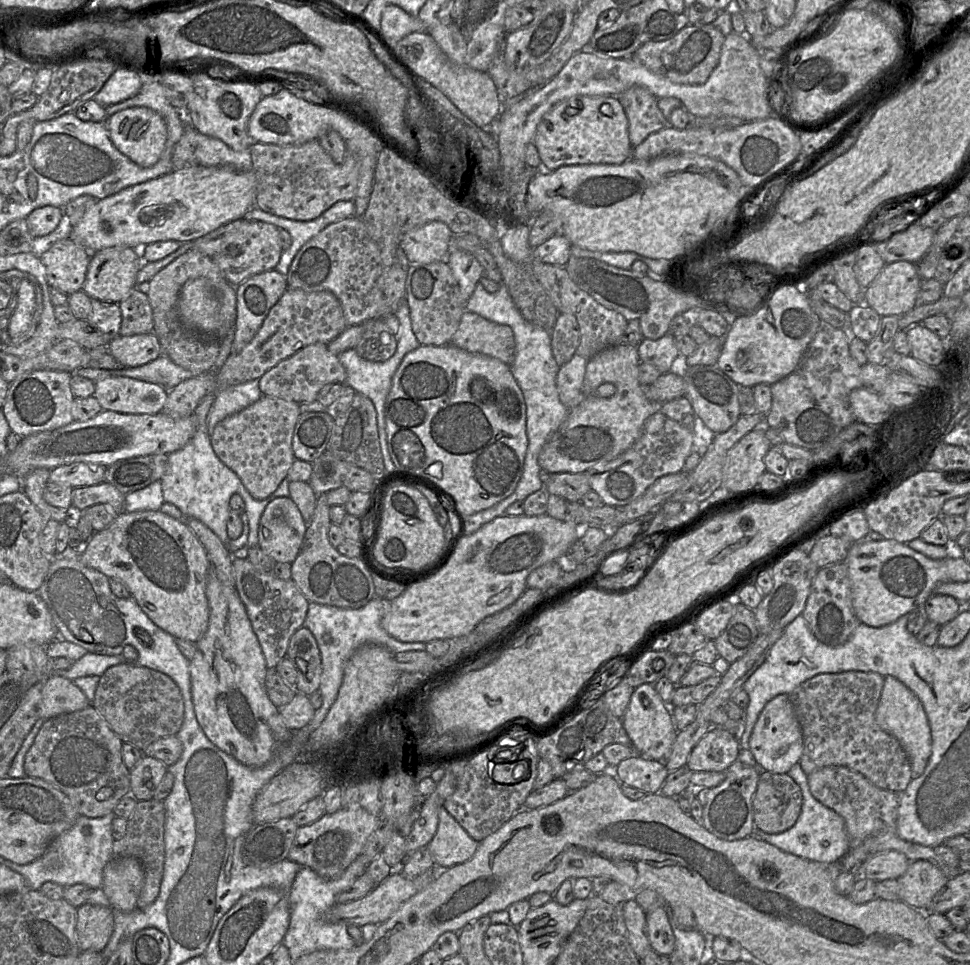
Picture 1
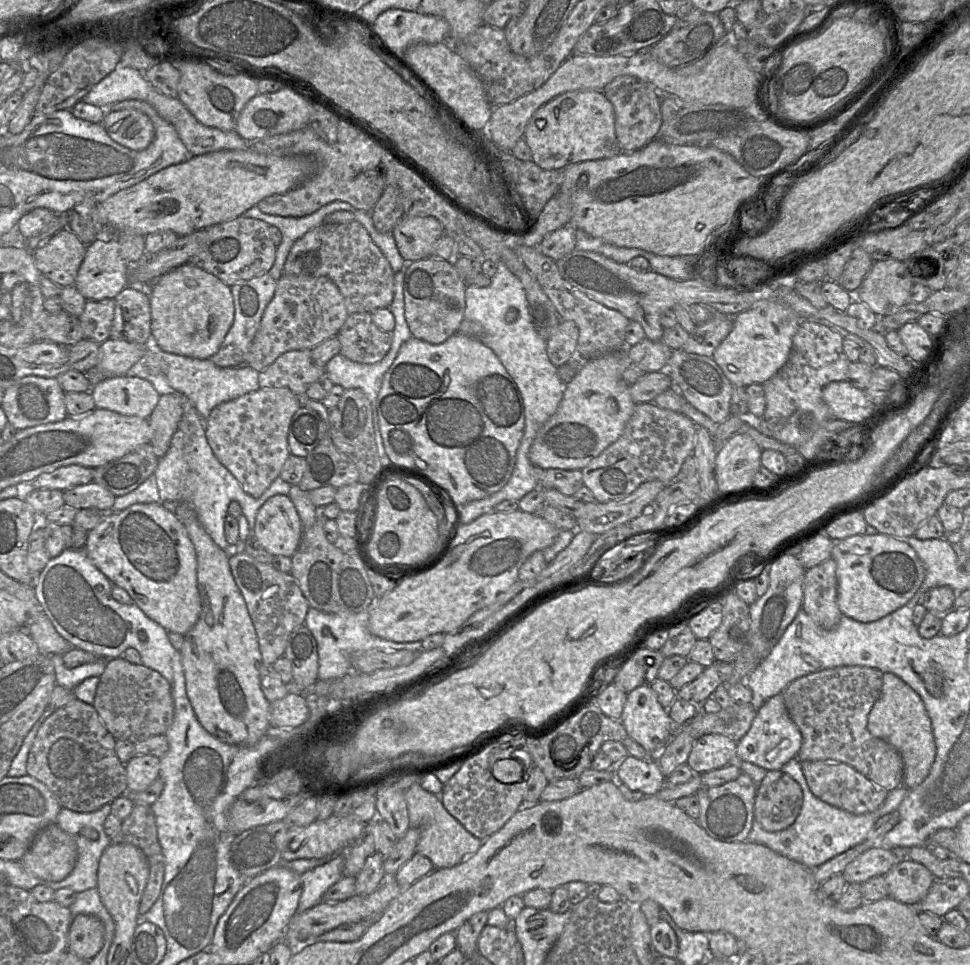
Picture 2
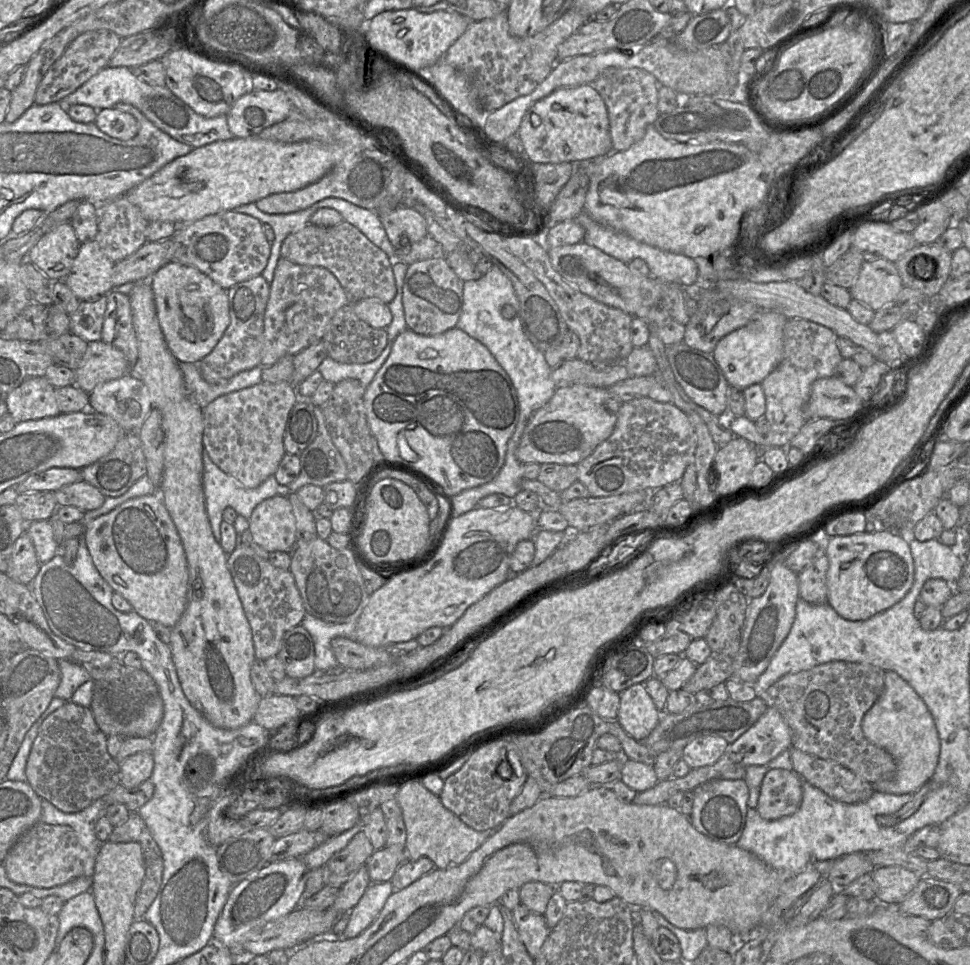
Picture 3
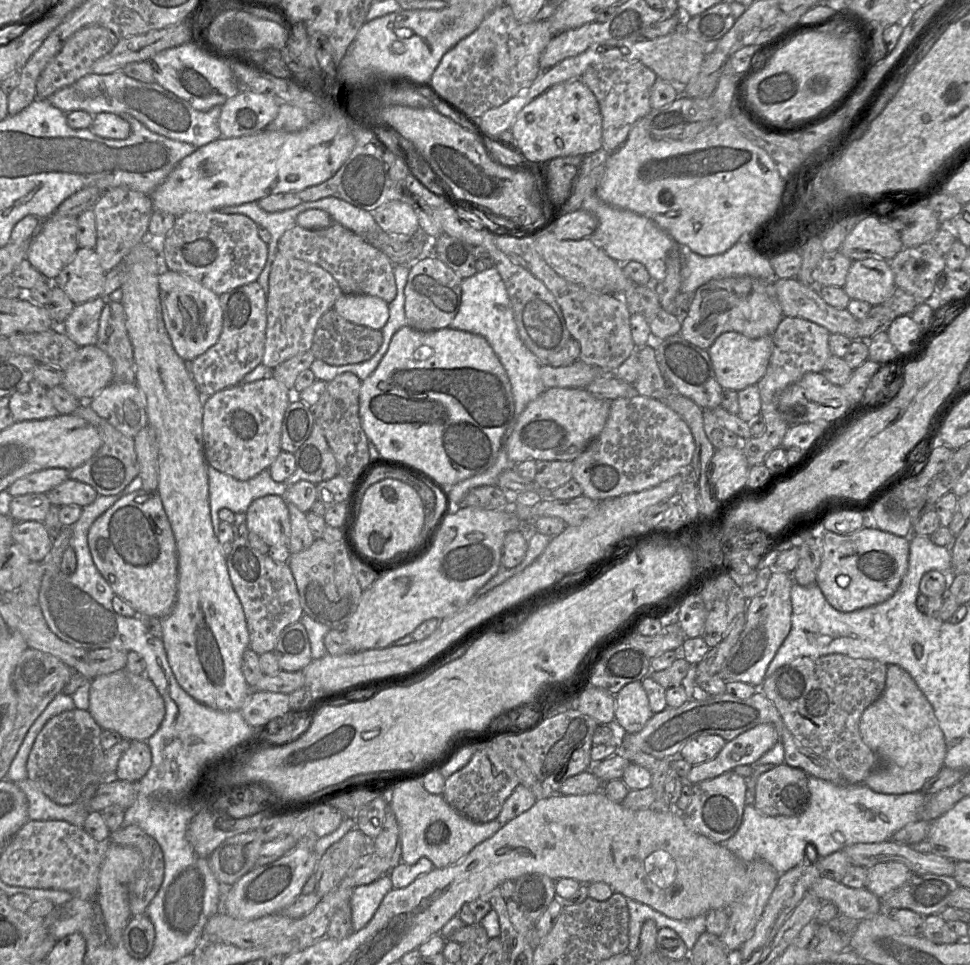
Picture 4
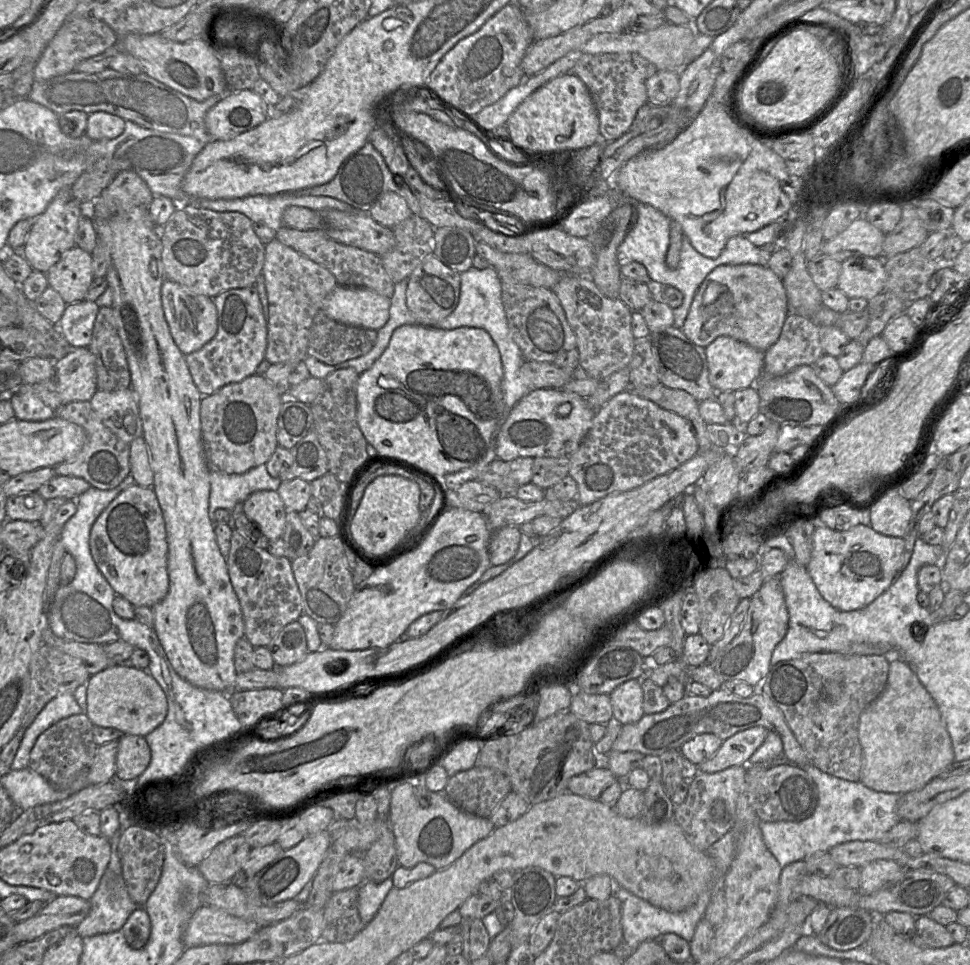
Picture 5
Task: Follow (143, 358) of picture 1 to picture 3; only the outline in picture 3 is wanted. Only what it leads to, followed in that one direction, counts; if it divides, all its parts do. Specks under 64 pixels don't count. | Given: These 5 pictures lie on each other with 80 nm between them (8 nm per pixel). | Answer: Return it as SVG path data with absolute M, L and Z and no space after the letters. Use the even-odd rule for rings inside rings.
M98 340L88 342L84 358L74 372L74 385L90 394L97 385L129 373L129 363L121 350Z

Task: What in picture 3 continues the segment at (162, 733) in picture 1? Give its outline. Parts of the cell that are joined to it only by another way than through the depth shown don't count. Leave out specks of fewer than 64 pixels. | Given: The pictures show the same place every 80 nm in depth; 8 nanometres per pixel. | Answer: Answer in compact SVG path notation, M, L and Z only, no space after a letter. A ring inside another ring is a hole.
M118 659L103 678L95 681L90 710L96 724L106 736L127 737L127 726L140 716L145 704L157 695L158 687L147 672L127 667Z

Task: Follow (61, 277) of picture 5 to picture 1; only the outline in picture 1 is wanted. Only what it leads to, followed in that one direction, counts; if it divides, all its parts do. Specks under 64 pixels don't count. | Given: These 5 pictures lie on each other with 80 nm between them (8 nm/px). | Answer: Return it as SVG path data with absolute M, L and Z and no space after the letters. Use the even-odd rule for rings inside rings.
M138 245L135 248L114 246L92 253L82 291L91 299L119 304L136 289L136 275L142 266L145 246Z

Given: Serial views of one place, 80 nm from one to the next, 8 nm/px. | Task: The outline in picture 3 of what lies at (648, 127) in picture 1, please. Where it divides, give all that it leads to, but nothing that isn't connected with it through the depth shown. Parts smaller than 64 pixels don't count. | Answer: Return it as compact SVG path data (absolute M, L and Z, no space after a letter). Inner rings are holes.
M608 67L589 83L603 98L610 123L610 135L614 151L625 151L640 141L649 125L659 115L658 81L655 76L641 68Z

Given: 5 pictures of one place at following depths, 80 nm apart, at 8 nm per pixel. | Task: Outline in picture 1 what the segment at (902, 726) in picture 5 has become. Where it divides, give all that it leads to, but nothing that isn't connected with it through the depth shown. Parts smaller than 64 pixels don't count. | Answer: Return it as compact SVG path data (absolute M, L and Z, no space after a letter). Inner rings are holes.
M893 676L884 677L884 686L875 712L875 721L881 729L894 736L905 750L910 760L913 778L922 775L932 750L928 718L917 696Z

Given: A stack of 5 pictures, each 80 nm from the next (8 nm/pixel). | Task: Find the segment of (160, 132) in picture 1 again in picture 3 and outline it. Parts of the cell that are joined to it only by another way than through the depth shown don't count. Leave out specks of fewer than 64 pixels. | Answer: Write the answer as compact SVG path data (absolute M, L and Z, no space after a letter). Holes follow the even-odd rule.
M115 108L98 110L95 124L105 134L127 141L139 131L139 123L134 116Z

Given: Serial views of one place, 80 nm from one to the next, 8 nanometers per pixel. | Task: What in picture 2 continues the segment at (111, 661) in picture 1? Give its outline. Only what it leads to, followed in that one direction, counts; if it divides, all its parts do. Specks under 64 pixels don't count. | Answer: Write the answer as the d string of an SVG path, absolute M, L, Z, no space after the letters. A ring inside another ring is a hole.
M52 655L56 684L67 690L74 690L78 684L90 677L100 677L106 667L108 659L98 658L92 663L67 668L63 662L63 655Z

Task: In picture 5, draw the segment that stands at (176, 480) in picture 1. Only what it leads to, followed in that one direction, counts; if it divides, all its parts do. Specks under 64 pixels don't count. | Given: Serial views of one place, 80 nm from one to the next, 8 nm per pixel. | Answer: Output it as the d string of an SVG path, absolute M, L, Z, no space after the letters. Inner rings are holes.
M259 465L242 474L210 471L209 518L217 524L215 511L223 508L231 512L255 491L277 491L282 481L269 475L266 465Z

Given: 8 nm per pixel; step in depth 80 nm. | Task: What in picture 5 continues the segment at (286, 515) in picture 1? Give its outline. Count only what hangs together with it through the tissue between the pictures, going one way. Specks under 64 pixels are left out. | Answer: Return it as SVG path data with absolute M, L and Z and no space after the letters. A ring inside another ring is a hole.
M277 491L251 493L242 503L245 516L268 540L282 538L286 525L286 507Z

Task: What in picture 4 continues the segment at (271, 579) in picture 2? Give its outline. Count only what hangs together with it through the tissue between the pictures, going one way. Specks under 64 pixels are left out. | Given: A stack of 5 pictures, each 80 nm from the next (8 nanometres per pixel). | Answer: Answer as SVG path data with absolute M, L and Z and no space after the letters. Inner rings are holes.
M235 534L226 564L232 586L245 614L249 647L258 655L272 652L280 633L289 625L299 622L304 614L296 581L288 563L273 561L268 555L251 547L245 538Z

